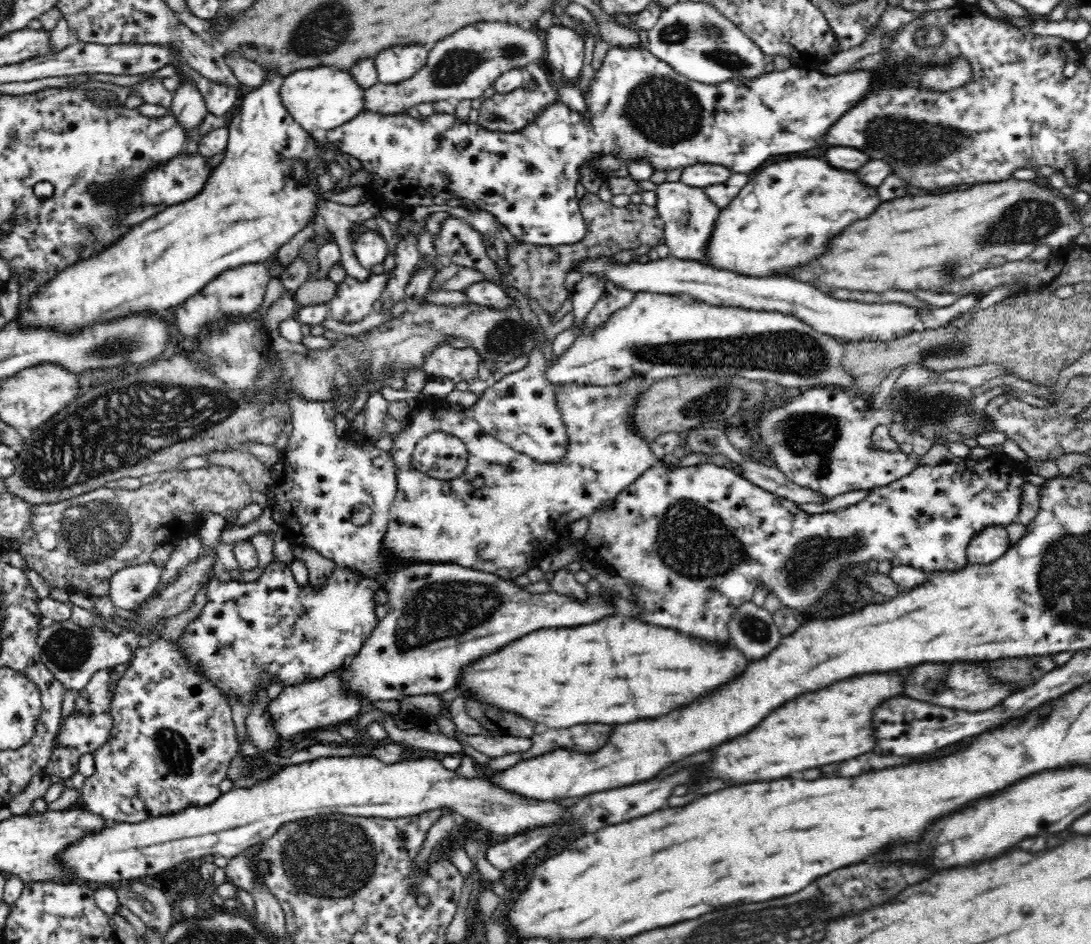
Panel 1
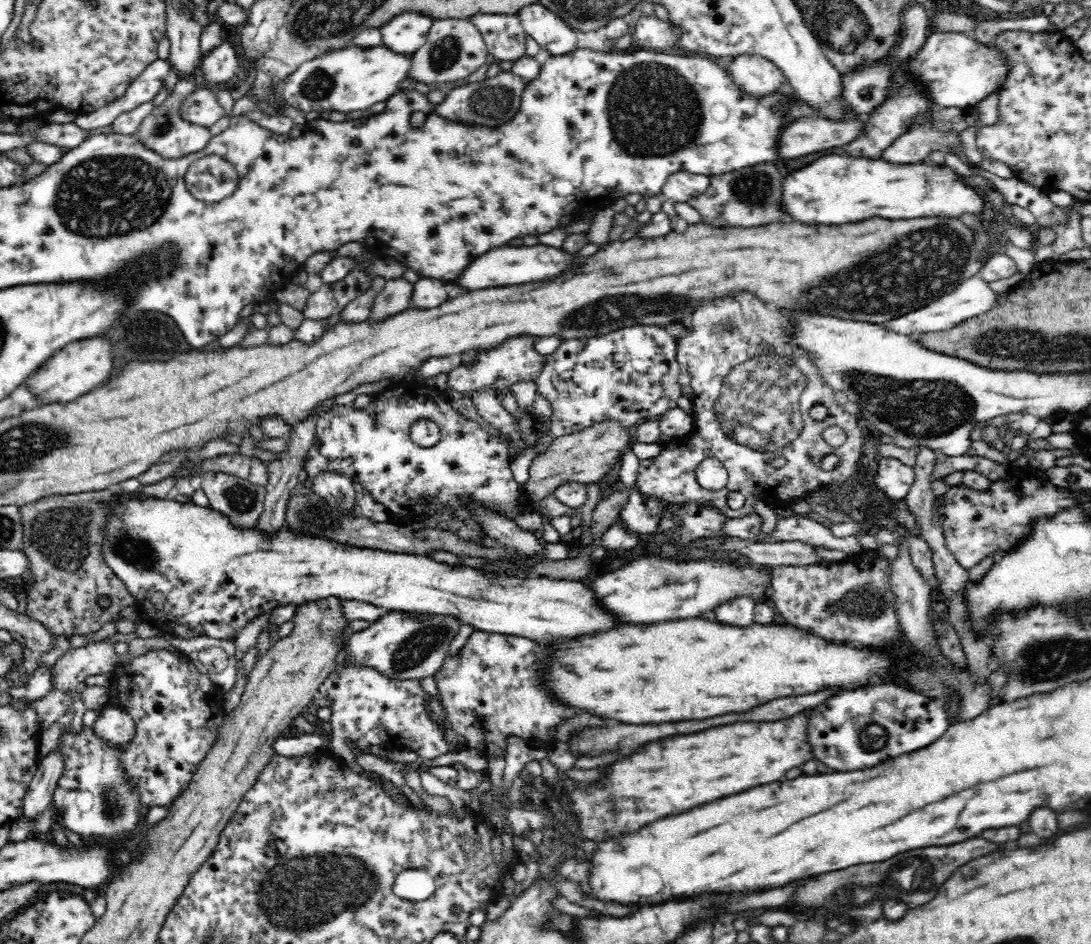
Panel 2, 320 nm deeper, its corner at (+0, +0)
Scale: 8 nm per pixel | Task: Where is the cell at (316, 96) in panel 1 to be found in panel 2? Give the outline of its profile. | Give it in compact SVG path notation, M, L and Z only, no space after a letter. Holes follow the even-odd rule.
M346 46L328 53L317 54L310 61L303 62L289 76L277 83L276 92L288 106L306 112L316 110L336 110L336 112L352 112L370 108L376 102L385 102L399 90L400 84L409 78L411 55L398 54L387 46Z

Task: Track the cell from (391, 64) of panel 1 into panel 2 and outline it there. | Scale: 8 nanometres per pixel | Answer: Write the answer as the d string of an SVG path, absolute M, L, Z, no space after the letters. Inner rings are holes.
M404 12L381 26L382 44L398 54L413 55L426 42L432 16Z

